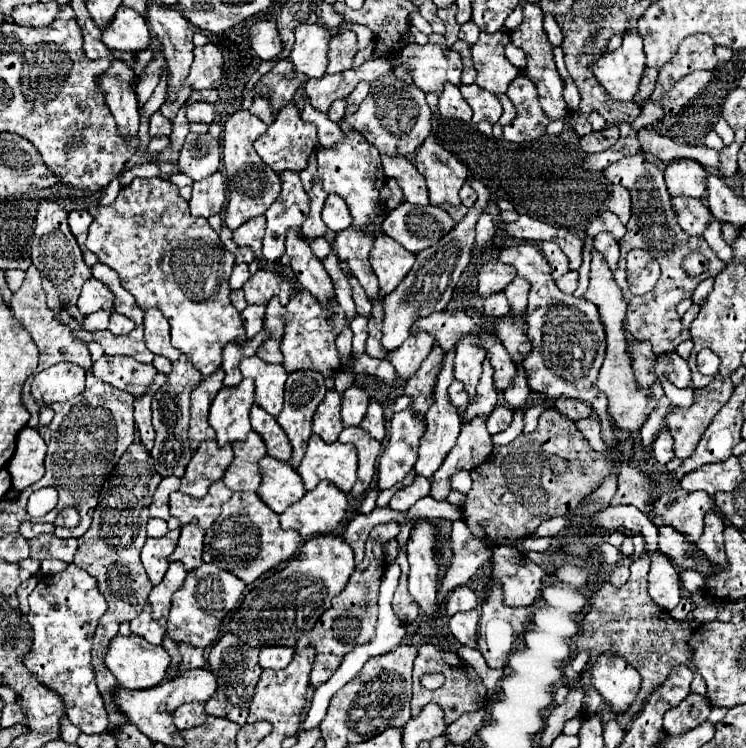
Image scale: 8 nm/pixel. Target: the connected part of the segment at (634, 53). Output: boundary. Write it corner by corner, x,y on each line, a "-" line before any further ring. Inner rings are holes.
624,34
624,42
616,52
606,52
596,64
594,74
598,82
620,102
632,102
644,72
644,50
640,34

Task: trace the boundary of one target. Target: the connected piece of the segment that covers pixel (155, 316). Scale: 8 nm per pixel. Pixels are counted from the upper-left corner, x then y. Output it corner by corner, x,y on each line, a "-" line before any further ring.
150,308
144,314
144,340
154,354
162,354
172,362
180,356
180,350
170,344
170,324
158,308

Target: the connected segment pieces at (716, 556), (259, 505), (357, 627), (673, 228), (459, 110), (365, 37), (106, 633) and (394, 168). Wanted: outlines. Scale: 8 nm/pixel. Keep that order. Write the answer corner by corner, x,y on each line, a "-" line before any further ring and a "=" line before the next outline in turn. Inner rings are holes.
706,514
704,518
704,534
696,542
696,546
708,556
708,560
720,568
728,568
726,552
724,552
724,540
722,540
724,520
720,520
718,514
=
234,492
228,502
222,504
222,514
206,530
204,536
204,562
212,562
222,570
232,572
246,584
260,578
266,570
288,560
300,546
300,534
296,530
282,530
278,514
272,512
256,492
=
388,522
388,524
380,524
376,526
368,540
366,540
366,554
364,560
356,566
354,574
350,576
346,588
336,596
336,600
332,600
332,606
320,616
320,620
314,624
314,628
310,632
306,632
298,642
296,642
296,650
302,650
306,646
312,646
316,650
316,660
314,660
314,668
310,672
310,684
314,688
318,688
320,684
328,682
330,676
336,672
336,668
340,666
340,660
358,644
366,644
372,640
374,636
374,622
376,622
376,596
378,596
378,586
380,586
380,578
384,574
384,566
386,566
386,556
384,556
384,544
390,538
396,538
396,534
400,532
400,524
396,522
=
626,156
614,164
610,164
606,168
606,176
610,182
614,184
620,184
624,188
630,190
630,196
632,196
632,206
642,206
642,212
636,212
636,208
632,208
632,218
628,220
626,224
626,236
618,242
620,244
620,262
618,262
618,270
614,272
614,280
616,284
620,286
622,290
622,296
628,304
628,310
626,310
626,318
624,318
624,328
626,332
630,332
632,336
636,336
638,340
650,340
652,342
652,350
654,354
662,354
662,352
670,352
670,350
676,350
676,346
684,340
690,338
690,334
682,328
682,322
680,322
680,316
676,314
676,306
678,302
686,300
686,298
692,298
692,292
694,288
698,286
698,282
702,282
704,278
710,278
710,276
716,276
726,264
712,252
712,248
706,244
704,238
694,238
694,236
688,236
680,226
678,226
678,220
676,220
676,212
672,208
672,196
668,194
666,190
666,184
664,184
664,178
662,178
662,172
646,162
642,156
-
634,248
642,248
642,250
648,250
652,254
654,260
658,260
660,268
662,268
662,276
660,280
656,282
656,288
650,290
648,294
644,296
634,296
626,284
626,254
-
692,252
698,252
698,254
704,254
708,258
708,270
704,270
702,274
698,276
690,276
684,272
682,268
682,260
692,254
=
444,84
444,92
440,96
438,110
448,120
470,122
470,118
472,118
472,110
470,110
468,102
462,98
458,86
454,86
454,84
=
344,23
338,28
337,34
341,34
346,30
353,30
356,33
358,50
363,50
373,41
374,35
367,26
=
134,442
128,446
128,450
122,454
118,466
114,468
114,476
118,478
108,478
102,486
100,500
92,518
92,526
84,536
78,538
78,552
74,556
74,564
82,570
86,570
90,576
96,578
100,592
106,596
108,610
98,622
96,634
94,634
94,644
92,644
92,664
96,672
96,684
100,694
104,696
106,710
108,710
108,720
110,720
110,730
126,724
126,716
118,712
118,708
112,702
110,692
118,688
116,678
104,664
104,652
108,648
108,642
112,636
118,634
118,626
124,620
136,618
152,590
152,582
148,580
144,566
140,562
140,550
146,542
146,522
150,518
148,506
152,502
152,494
156,486
160,484
162,476
152,468
152,454
144,448
144,444
=
382,156
382,168
388,178
394,178
404,194
404,200
412,204
428,204
428,190
424,176
414,168
408,158

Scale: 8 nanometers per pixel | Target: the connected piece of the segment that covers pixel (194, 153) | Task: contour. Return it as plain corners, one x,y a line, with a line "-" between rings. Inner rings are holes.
190,132
178,158
180,172
190,176
192,180
202,180
214,174
218,166
220,166
220,144
210,134

